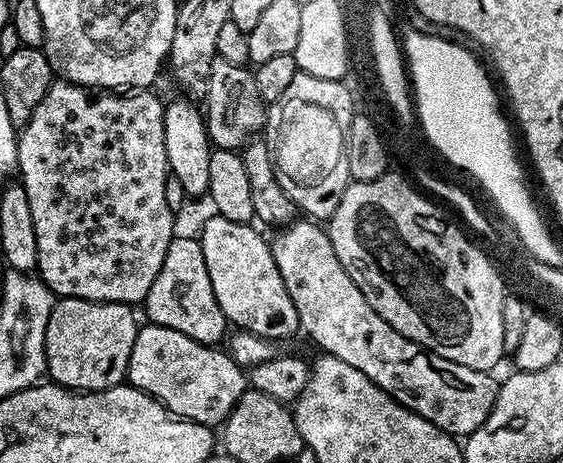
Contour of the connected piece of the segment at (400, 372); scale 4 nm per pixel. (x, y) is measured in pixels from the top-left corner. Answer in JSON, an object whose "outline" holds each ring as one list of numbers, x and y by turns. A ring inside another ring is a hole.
{"outline":[[293,221,287,224,287,226,285,226,283,229,277,230,280,232,277,233,276,240,273,238,270,243,272,249,272,256,274,257,274,265,278,265,278,273,282,273,282,281,286,285,286,293,290,293,290,301,294,301,294,309,298,309,298,321,300,322,300,331,303,332,303,334,308,334,309,337,312,338,318,346,320,346,319,350,323,352,323,354,338,357,338,361,346,361,346,365,354,365,354,369,358,369,358,373,366,373,366,377,370,377,370,381,374,381,374,385,378,385,384,390,386,394,392,396,393,399,397,399,399,403,403,405,403,407,409,407,411,411,413,411,414,413,418,413,420,416,423,417,423,419,425,419,426,421,430,421,432,424,435,425,435,427,437,427,438,429,442,429,444,432,446,432,447,435,451,435,453,437,467,437,468,435,474,433,474,431,480,426,482,426,482,424,486,421,488,415,491,413,493,405,495,404,496,393,498,388,497,380,492,380,491,378,493,376,487,371,479,371,478,369,466,369,466,365,458,365,454,361,446,361,446,357,438,357,432,351,427,351,425,347,418,346,417,343,415,343,414,341,410,341,402,333,398,333,397,331,395,331,395,329,393,329,393,327,391,327,391,325,388,324,388,322,385,321,385,319,382,318,382,316,378,314,375,309,372,308,372,306,370,305,370,301,366,301,366,297,358,289,358,285,354,285,354,281,350,277,350,273,346,273,346,269,342,269,342,261,338,261,338,253,334,253,334,245,330,241,330,237,328,236,327,230,325,230,325,228,321,226,319,222,316,221,303,221,304,223,300,222,301,221]]}

